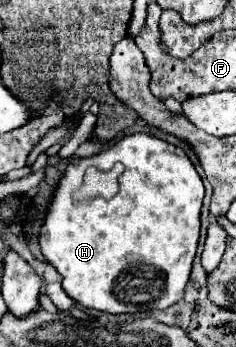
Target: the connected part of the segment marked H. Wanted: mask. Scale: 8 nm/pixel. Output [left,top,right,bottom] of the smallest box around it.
[40,133,204,313]

